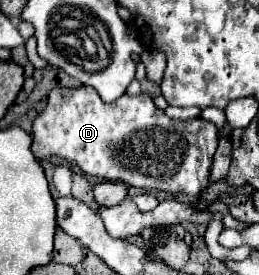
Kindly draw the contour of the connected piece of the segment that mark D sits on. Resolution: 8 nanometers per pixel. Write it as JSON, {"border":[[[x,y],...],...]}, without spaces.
{"border":[[[56,87],[48,93],[48,101],[44,111],[32,123],[32,153],[38,163],[62,159],[78,165],[88,177],[100,177],[104,181],[122,181],[128,187],[144,189],[144,191],[164,191],[164,193],[186,193],[198,195],[208,185],[208,175],[212,167],[212,159],[218,147],[218,127],[200,117],[190,121],[172,121],[160,111],[152,97],[142,93],[132,97],[124,93],[124,97],[114,103],[104,103],[96,89],[78,87],[66,89]]]}

